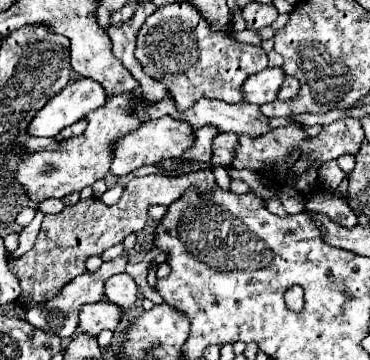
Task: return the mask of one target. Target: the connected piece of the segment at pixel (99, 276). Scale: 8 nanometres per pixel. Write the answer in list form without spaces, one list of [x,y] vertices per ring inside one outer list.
[[[137,240],[137,244],[135,244],[129,252],[119,254],[117,258],[103,262],[97,272],[79,274],[75,280],[71,280],[67,286],[63,286],[57,296],[53,296],[53,298],[49,298],[47,302],[43,302],[43,304],[31,308],[31,310],[27,312],[27,322],[29,322],[33,328],[39,328],[39,330],[43,330],[43,332],[55,332],[55,336],[61,336],[61,338],[73,336],[73,332],[75,332],[75,328],[77,328],[77,320],[79,320],[79,310],[81,310],[81,306],[83,306],[83,304],[93,304],[93,302],[103,300],[103,298],[105,298],[105,296],[103,296],[103,284],[105,284],[105,280],[111,278],[113,274],[125,272],[125,266],[129,264],[129,260],[135,258],[137,254],[141,254],[141,250],[143,250],[143,248],[149,248],[149,246],[151,246],[151,242]]]

